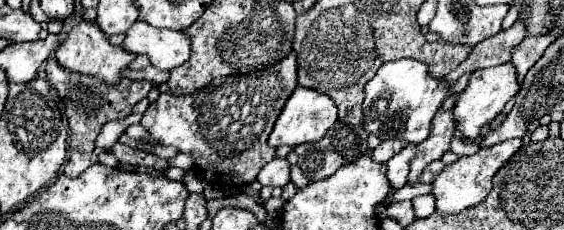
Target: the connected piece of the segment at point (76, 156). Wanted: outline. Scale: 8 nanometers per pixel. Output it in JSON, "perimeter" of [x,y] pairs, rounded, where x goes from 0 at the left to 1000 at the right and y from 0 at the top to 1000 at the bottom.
{"perimeter":[[[96,243],[82,261],[82,339],[89,374],[96,374],[106,400],[106,426],[113,435],[113,461],[117,461],[117,504],[124,539],[124,687],[113,722],[113,757],[124,774],[142,765],[152,730],[174,704],[174,678],[167,670],[167,617],[170,617],[170,591],[177,583],[177,557],[195,522],[223,513],[227,496],[234,496],[234,461],[248,443],[252,426],[259,426],[270,383],[270,365],[259,348],[230,348],[230,339],[216,339],[206,365],[188,365],[177,339],[145,330],[138,313],[106,296]]]}

